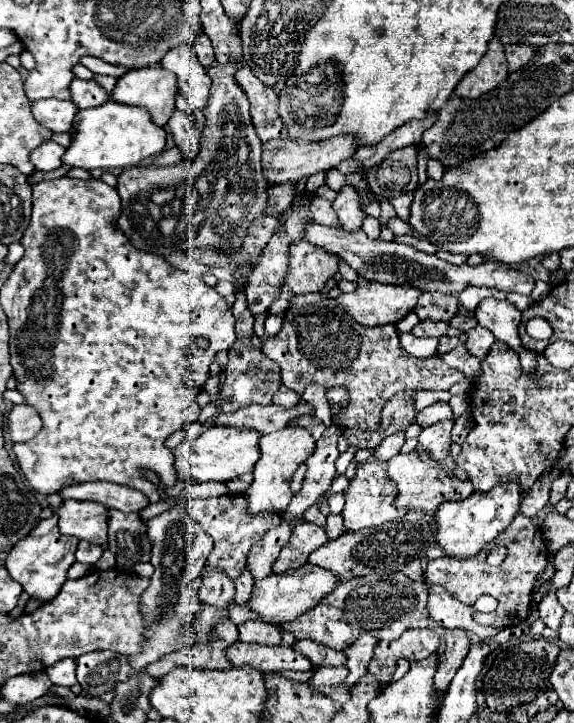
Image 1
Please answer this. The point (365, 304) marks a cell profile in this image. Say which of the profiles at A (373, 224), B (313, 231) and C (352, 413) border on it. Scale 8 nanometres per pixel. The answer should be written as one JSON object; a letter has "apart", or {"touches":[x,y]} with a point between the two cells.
{"A":"apart","B":{"touches":[393,284]},"C":{"touches":[358,322]}}

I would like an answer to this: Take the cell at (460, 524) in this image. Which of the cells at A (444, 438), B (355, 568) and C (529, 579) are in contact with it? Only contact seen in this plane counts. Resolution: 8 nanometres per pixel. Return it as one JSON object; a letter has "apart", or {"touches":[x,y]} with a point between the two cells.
{"A":"apart","B":{"touches":[432,530]},"C":{"touches":[485,547]}}

